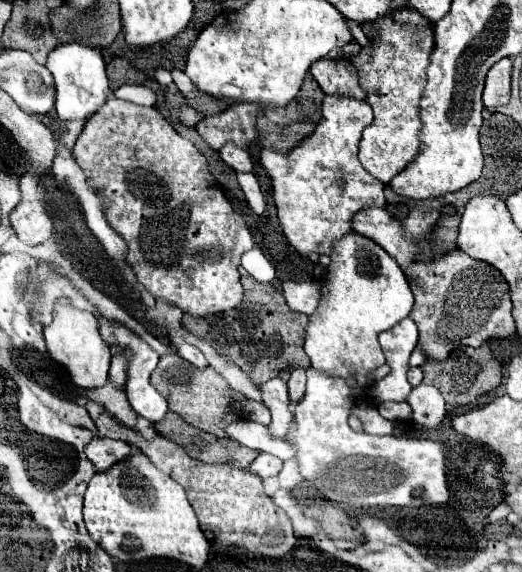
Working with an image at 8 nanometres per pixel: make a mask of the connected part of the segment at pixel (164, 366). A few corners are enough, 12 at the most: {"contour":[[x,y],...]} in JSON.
{"contour":[[170,352],[150,378],[188,424],[226,436],[244,396]]}

